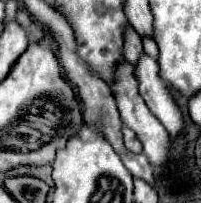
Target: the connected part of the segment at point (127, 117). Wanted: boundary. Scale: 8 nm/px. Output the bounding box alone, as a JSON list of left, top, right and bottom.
[110,59,168,165]

